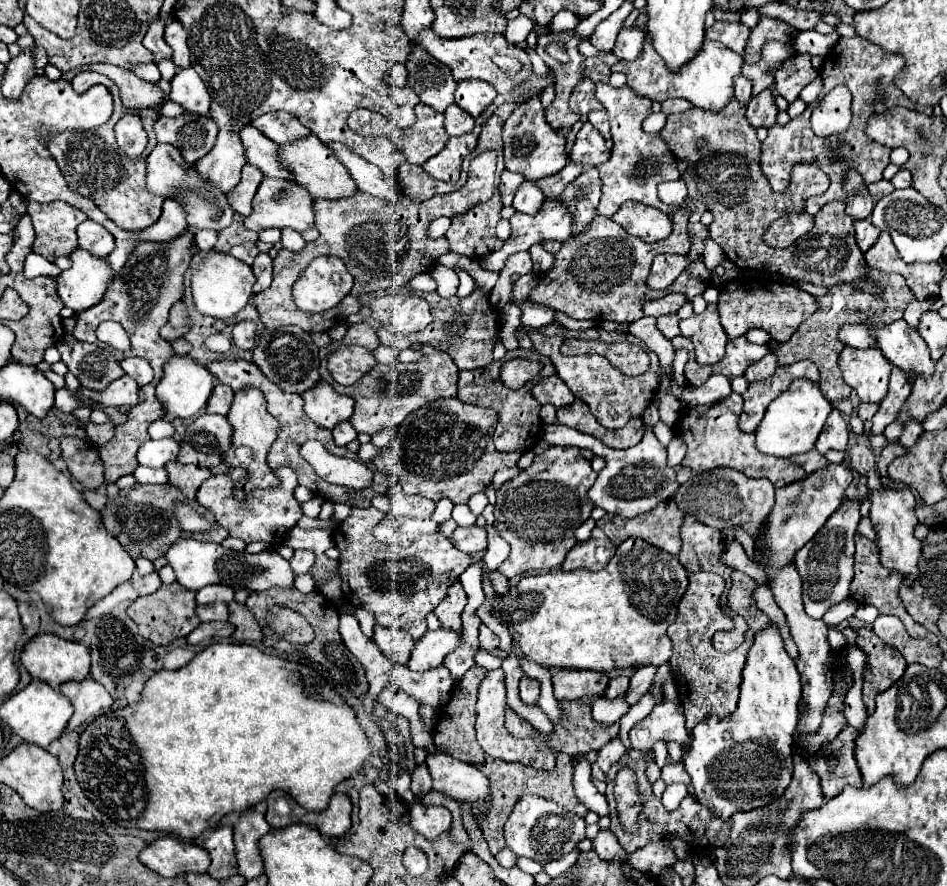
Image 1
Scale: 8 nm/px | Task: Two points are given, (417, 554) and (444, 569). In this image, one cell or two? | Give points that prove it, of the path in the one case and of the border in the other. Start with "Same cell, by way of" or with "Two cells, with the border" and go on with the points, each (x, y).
Same cell, by way of (431, 556)

